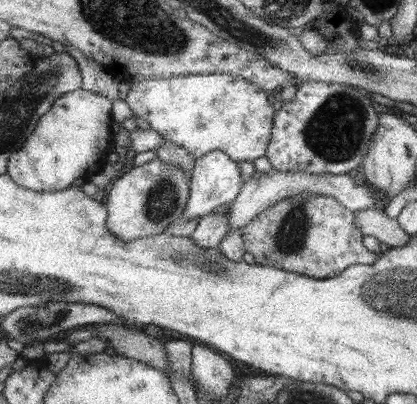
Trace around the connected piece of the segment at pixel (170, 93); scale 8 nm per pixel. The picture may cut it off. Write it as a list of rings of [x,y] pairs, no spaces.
[[[183,75],[171,79],[149,79],[130,84],[125,100],[129,110],[137,118],[148,123],[148,127],[156,131],[164,140],[186,149],[195,159],[215,150],[227,154],[229,159],[239,161],[253,161],[264,155],[268,147],[271,129],[273,107],[267,101],[265,90],[259,89],[245,79],[237,76],[217,75]]]

